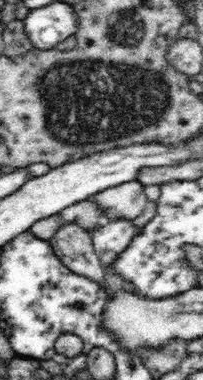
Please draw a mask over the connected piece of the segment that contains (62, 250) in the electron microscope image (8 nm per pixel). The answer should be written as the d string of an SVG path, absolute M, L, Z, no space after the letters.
M74 222L59 226L59 230L50 238L53 250L63 264L75 274L88 277L102 286L107 273L95 253L91 232Z

